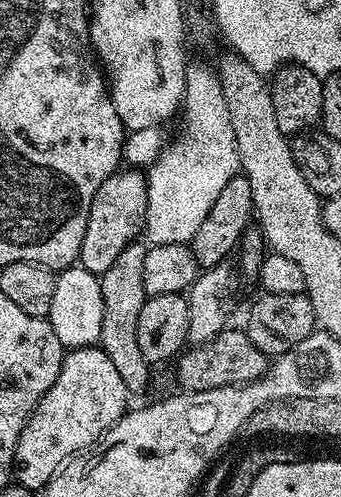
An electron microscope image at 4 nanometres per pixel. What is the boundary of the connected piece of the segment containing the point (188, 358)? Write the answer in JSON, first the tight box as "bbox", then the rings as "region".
{"bbox":[177,328,268,392],"region":[[[227,328],[210,342],[191,345],[177,362],[178,382],[182,385],[179,387],[186,392],[208,392],[212,388],[244,386],[247,382],[263,378],[268,369],[268,355],[260,352],[256,344],[252,344],[252,340],[242,328]]]}

